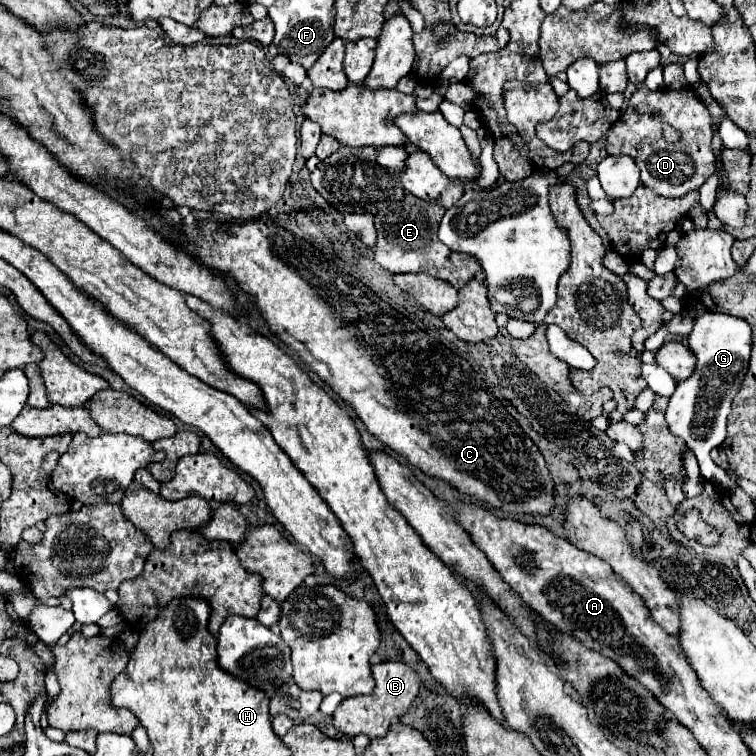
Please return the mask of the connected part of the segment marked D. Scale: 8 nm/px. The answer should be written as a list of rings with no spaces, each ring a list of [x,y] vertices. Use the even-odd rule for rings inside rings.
[[[641,85],[633,95],[631,95],[631,99],[627,101],[627,107],[625,107],[625,111],[621,113],[621,119],[613,125],[613,129],[609,131],[609,135],[607,135],[607,145],[605,145],[605,149],[607,149],[607,153],[609,155],[629,155],[629,157],[633,157],[635,159],[635,163],[637,163],[637,167],[641,169],[641,183],[645,185],[645,187],[649,187],[649,189],[653,189],[657,195],[661,195],[661,197],[669,197],[669,199],[673,199],[673,197],[683,197],[687,191],[691,191],[691,189],[699,189],[713,173],[715,173],[715,157],[713,157],[713,153],[711,153],[711,115],[709,115],[709,111],[705,109],[705,105],[697,99],[697,95],[695,95],[695,91],[691,89],[691,87],[687,87],[687,89],[683,89],[683,91],[671,91],[671,89],[661,89],[661,91],[649,91],[645,85]],[[661,121],[662,127],[663,123],[667,122],[668,125],[671,125],[677,131],[681,131],[683,133],[683,137],[681,137],[681,141],[677,143],[677,145],[667,145],[667,141],[661,137]]]

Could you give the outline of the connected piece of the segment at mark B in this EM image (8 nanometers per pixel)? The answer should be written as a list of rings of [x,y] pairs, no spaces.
[[[385,661],[373,665],[373,677],[375,677],[375,689],[369,695],[357,695],[357,697],[347,697],[339,703],[339,707],[333,713],[333,727],[341,731],[343,735],[367,735],[369,739],[383,737],[397,717],[405,715],[407,709],[411,707],[413,699],[417,697],[419,691],[419,677],[415,669],[411,669],[405,663],[399,661]]]

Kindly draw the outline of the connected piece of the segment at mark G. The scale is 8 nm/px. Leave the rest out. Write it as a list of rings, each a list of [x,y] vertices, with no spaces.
[[[703,313],[695,319],[693,331],[689,335],[689,349],[697,359],[695,371],[689,379],[677,383],[677,389],[669,399],[665,419],[669,431],[681,437],[695,453],[701,467],[701,475],[707,481],[719,485],[721,489],[733,491],[735,487],[739,487],[739,483],[713,463],[709,451],[713,447],[719,447],[725,439],[725,427],[727,427],[727,417],[731,413],[731,403],[749,367],[751,327],[743,319],[737,319],[733,315]]]

